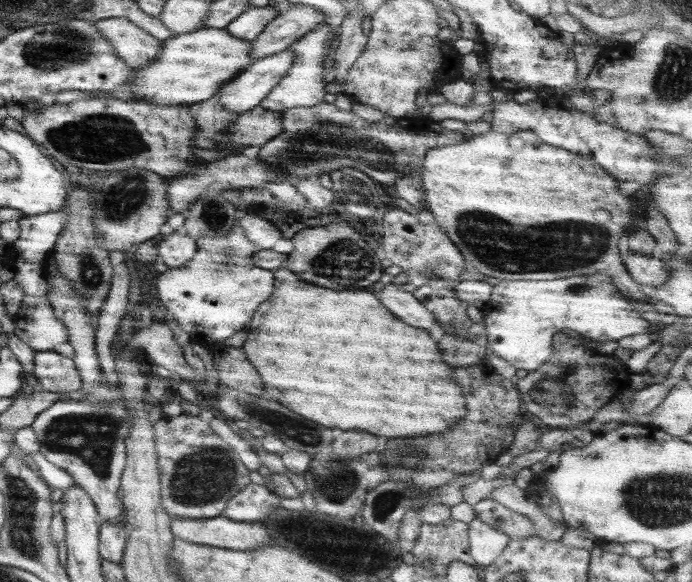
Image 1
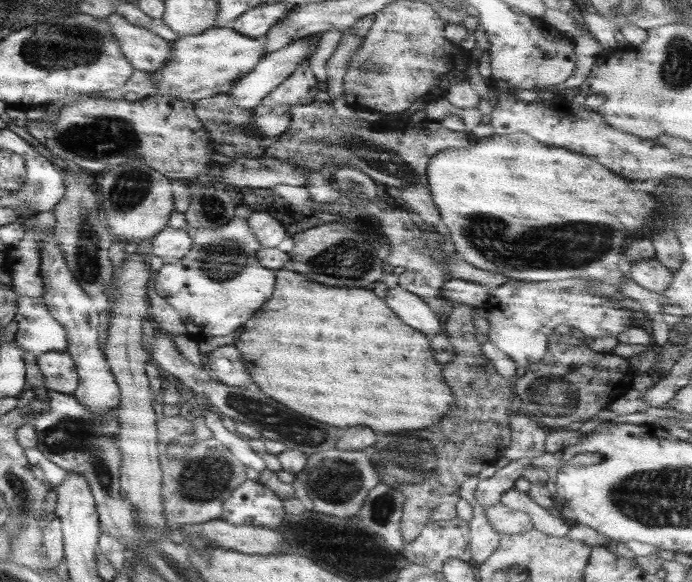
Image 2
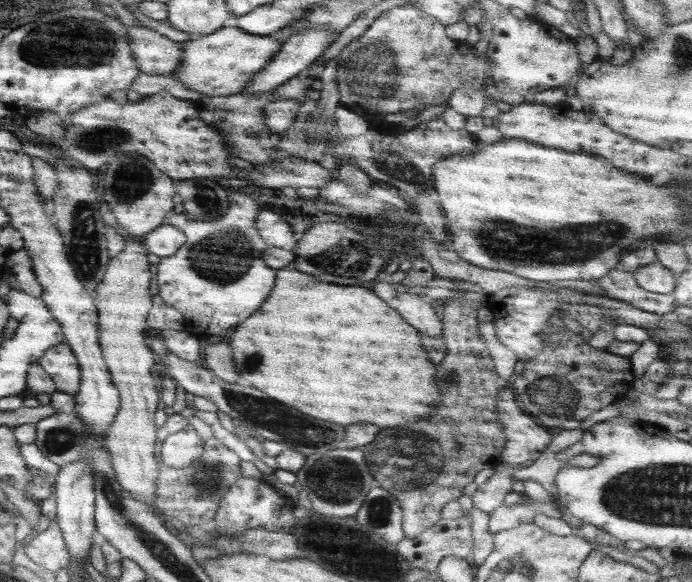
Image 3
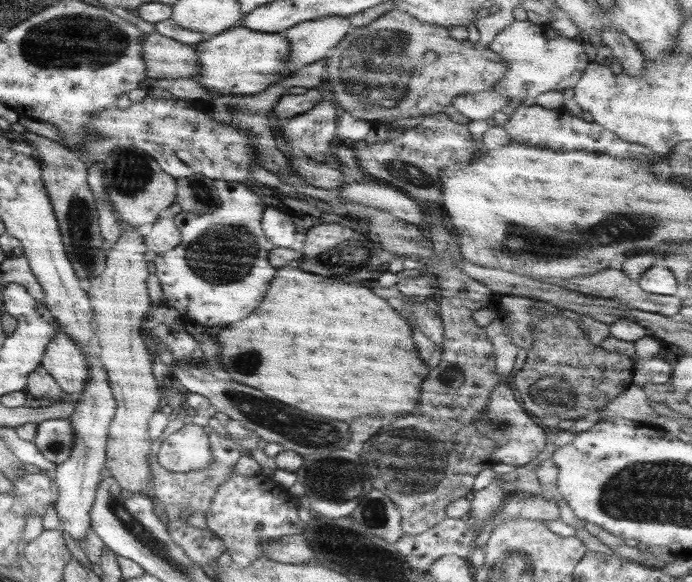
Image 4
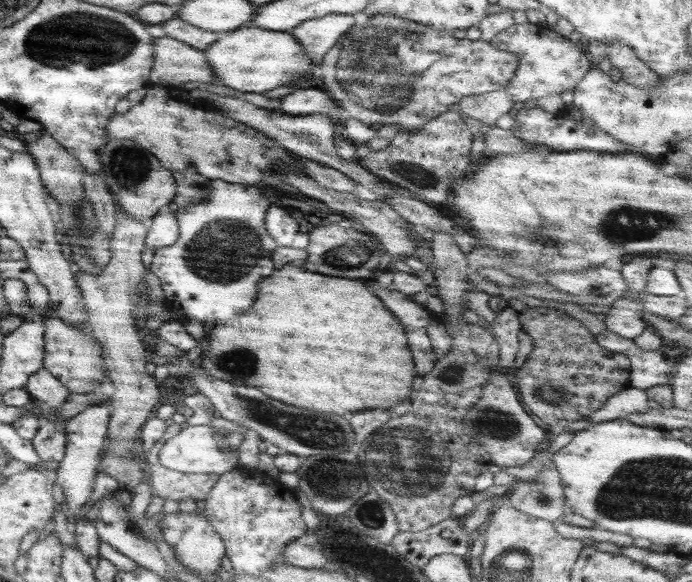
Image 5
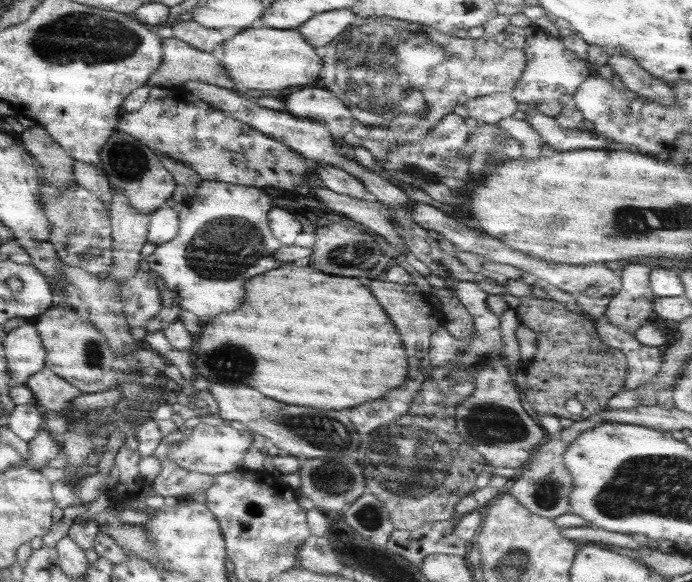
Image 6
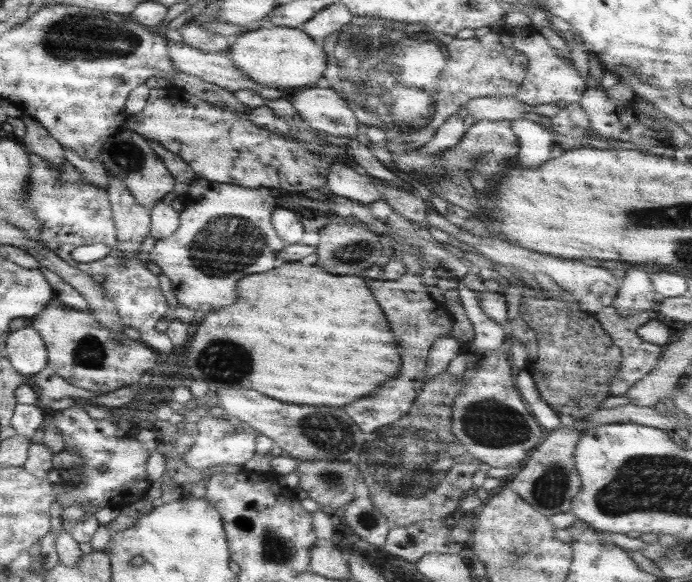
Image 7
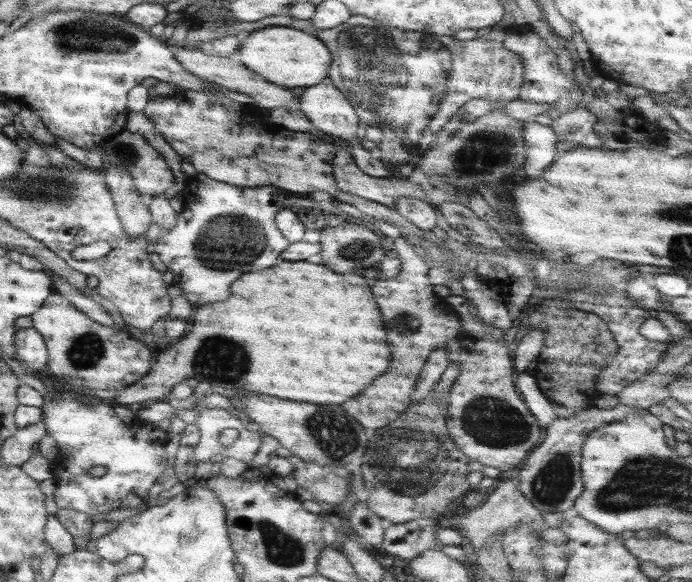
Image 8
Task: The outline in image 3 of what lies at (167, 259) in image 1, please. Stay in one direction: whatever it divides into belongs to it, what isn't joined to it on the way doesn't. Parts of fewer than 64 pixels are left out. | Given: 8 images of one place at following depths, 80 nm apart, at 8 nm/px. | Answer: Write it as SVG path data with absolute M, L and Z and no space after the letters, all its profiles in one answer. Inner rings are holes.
M165 222L141 238L146 254L155 254L158 257L173 254L183 244L183 241L184 234L177 227Z

